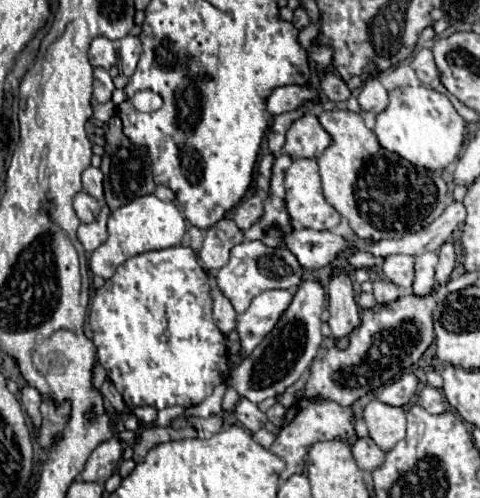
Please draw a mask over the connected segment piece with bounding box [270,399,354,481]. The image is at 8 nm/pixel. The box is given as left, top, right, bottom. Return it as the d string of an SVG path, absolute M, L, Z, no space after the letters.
M298 399L296 405L292 405L288 409L284 425L282 425L276 441L270 447L270 451L286 463L286 469L280 475L280 479L286 481L290 475L304 471L304 459L306 459L310 445L314 445L318 441L328 441L328 439L352 439L352 437L354 437L354 423L352 423L350 407L342 407L334 401Z

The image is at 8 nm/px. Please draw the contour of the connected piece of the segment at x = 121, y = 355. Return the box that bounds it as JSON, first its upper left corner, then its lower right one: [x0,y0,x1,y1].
[90,243,230,409]

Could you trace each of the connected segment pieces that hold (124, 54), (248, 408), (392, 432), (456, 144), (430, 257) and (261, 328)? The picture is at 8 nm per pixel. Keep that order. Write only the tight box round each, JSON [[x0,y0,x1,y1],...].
[[118,35,142,75],[236,399,266,433],[364,399,406,451],[374,85,464,171],[412,251,438,295],[236,289,292,353]]

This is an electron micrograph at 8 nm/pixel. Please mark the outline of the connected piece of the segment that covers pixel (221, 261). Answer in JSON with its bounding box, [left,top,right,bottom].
[198,217,242,269]

